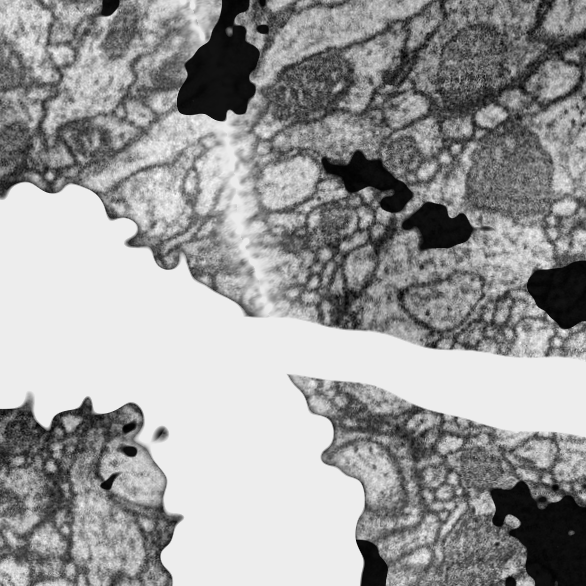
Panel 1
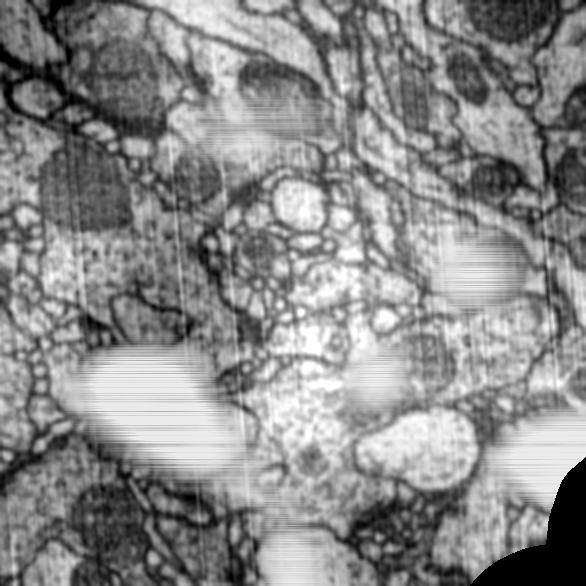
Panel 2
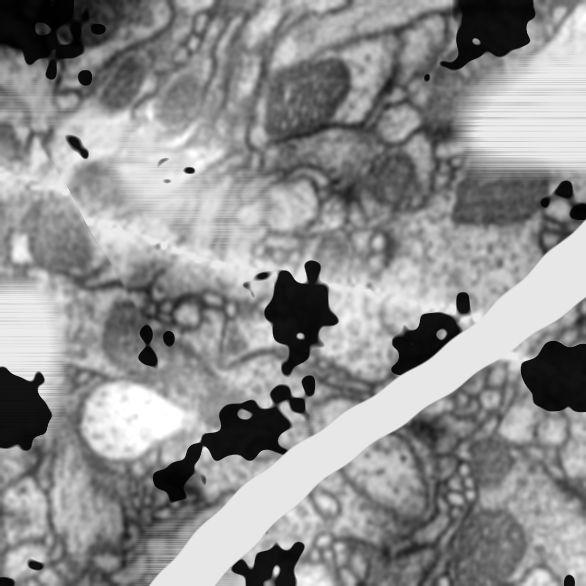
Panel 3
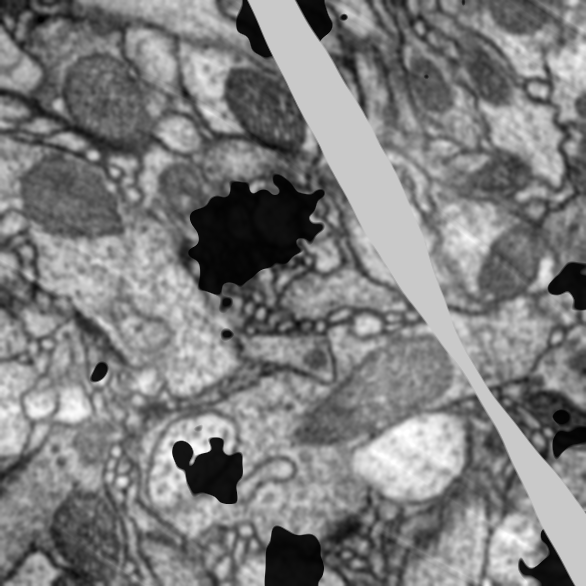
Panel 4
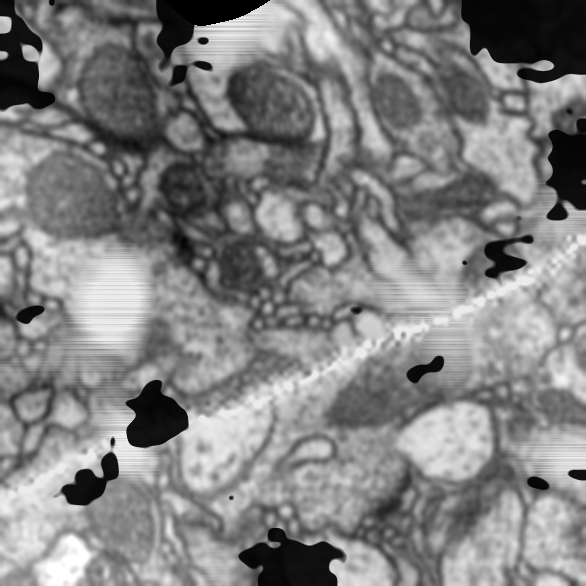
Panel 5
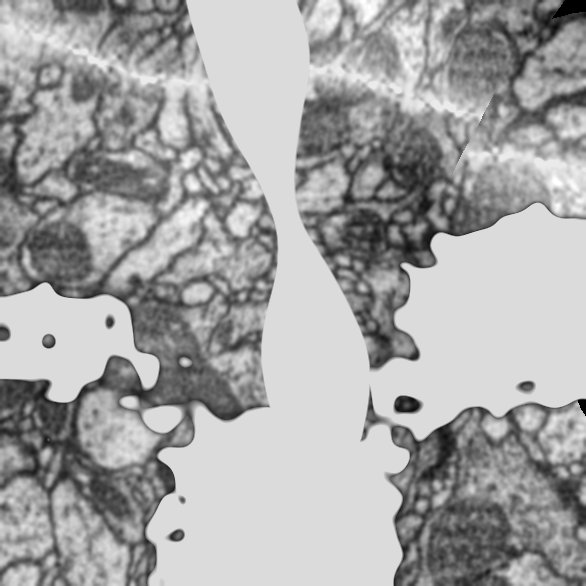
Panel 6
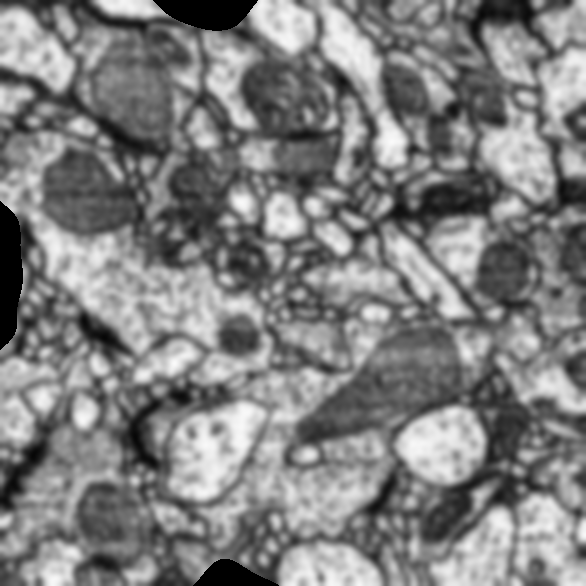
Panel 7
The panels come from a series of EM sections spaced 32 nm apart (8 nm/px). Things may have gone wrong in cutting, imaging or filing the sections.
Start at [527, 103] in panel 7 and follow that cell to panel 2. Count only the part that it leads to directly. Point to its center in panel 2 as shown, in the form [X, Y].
[526, 96]

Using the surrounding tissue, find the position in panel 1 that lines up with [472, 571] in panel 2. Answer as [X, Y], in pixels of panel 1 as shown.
[106, 583]

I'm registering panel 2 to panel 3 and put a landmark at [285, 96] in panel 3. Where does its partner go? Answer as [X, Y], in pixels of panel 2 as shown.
[303, 97]

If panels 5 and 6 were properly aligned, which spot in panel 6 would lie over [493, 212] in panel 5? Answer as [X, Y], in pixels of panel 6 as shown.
[60, 188]

